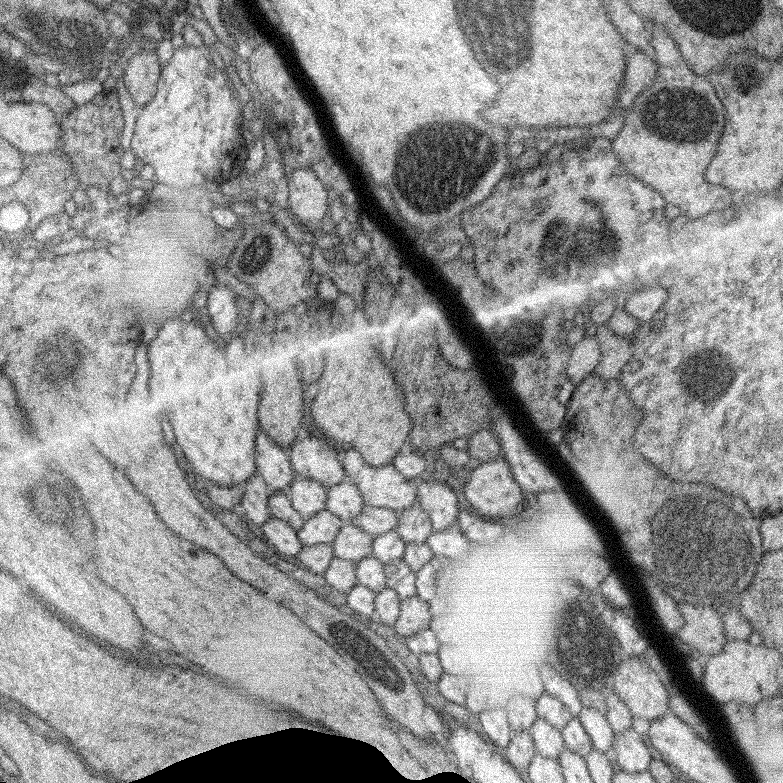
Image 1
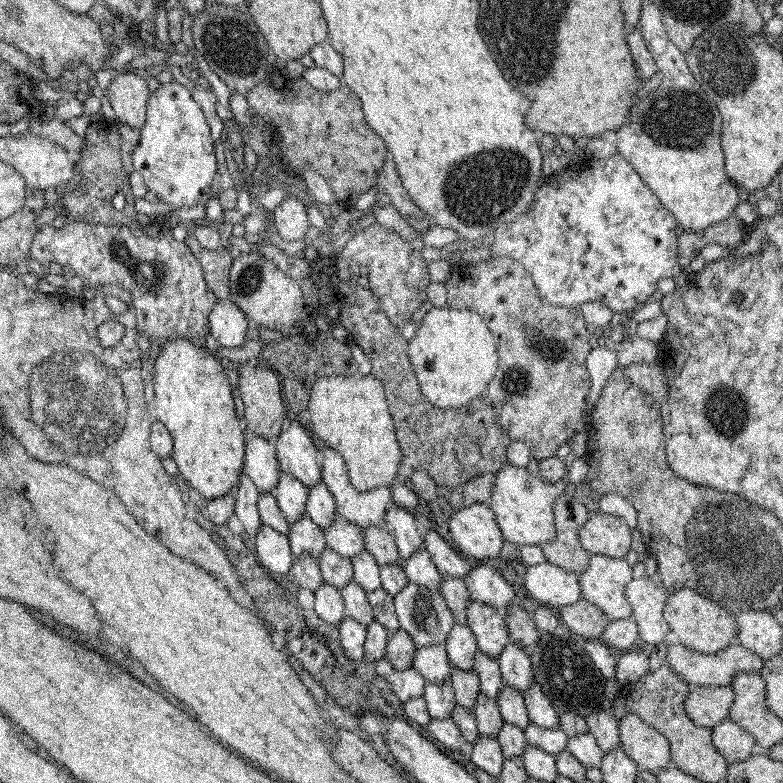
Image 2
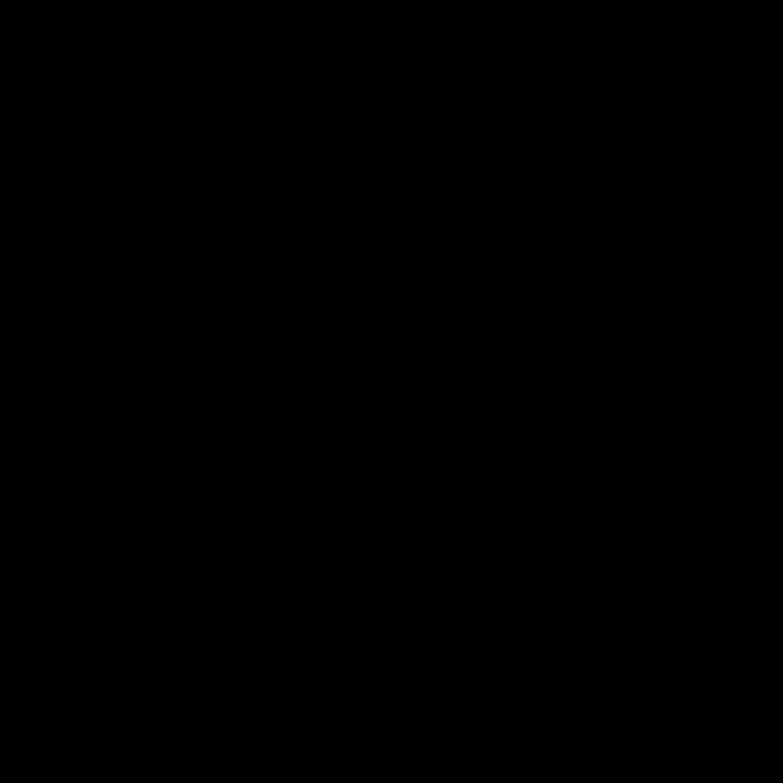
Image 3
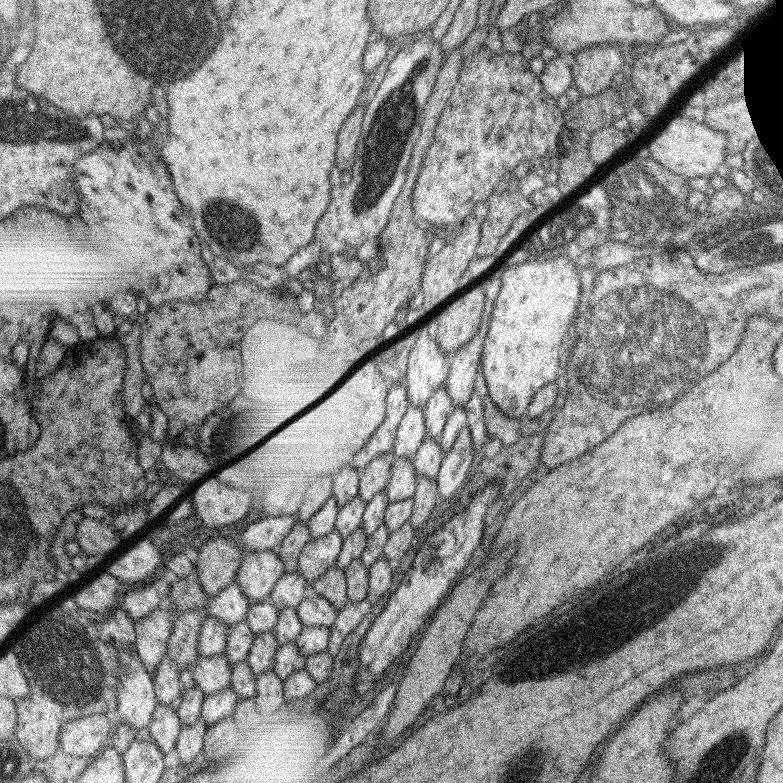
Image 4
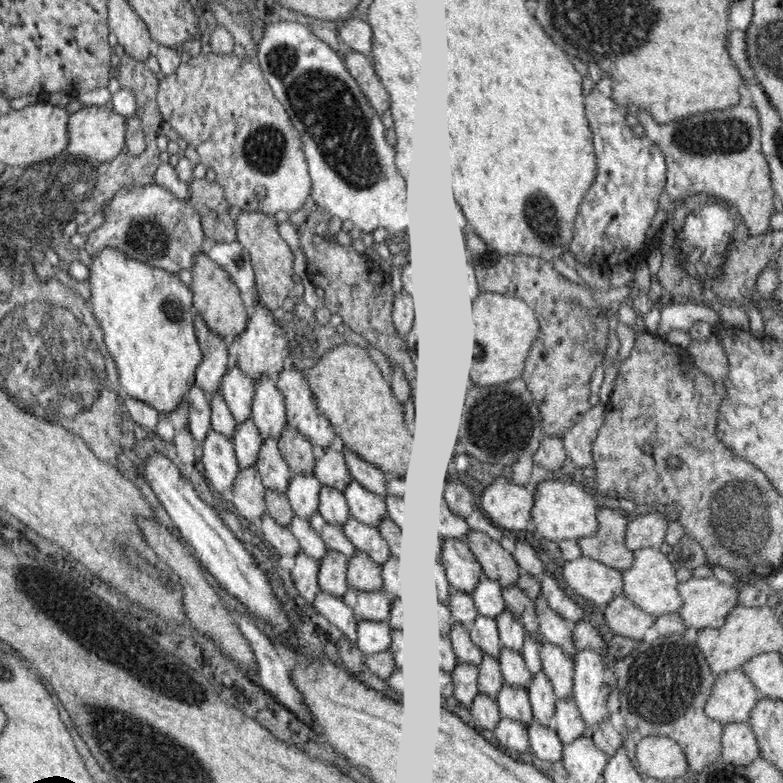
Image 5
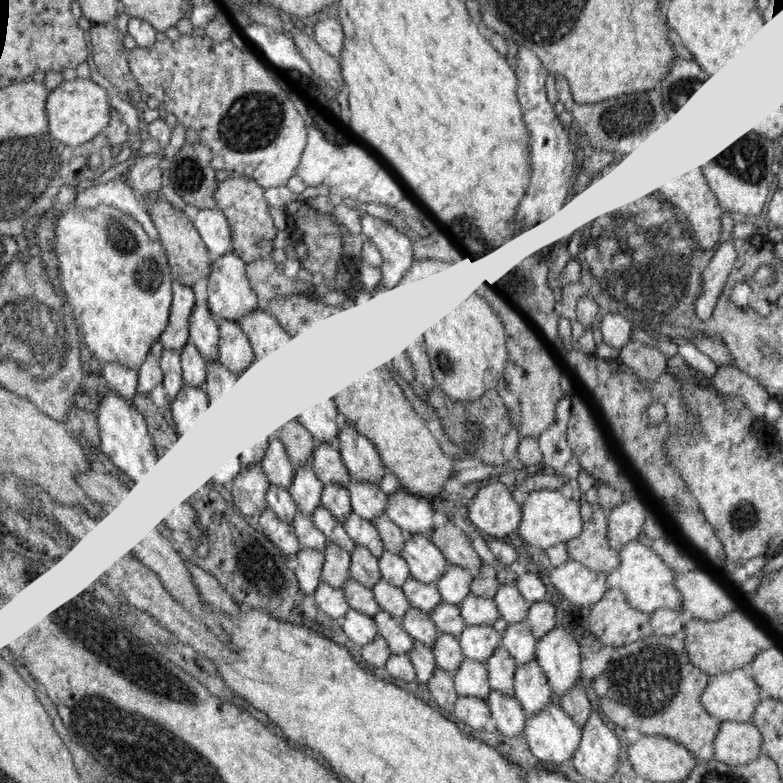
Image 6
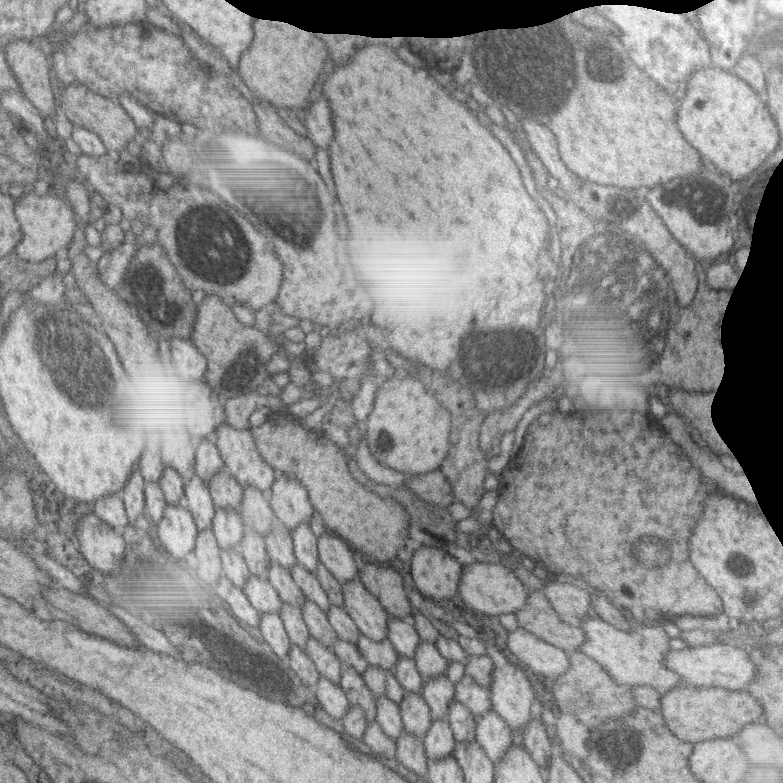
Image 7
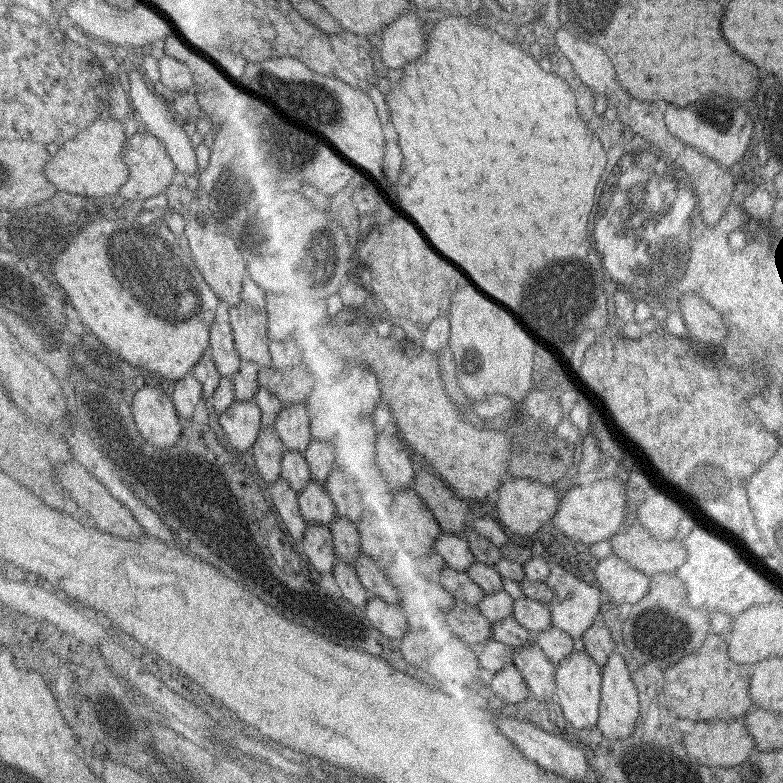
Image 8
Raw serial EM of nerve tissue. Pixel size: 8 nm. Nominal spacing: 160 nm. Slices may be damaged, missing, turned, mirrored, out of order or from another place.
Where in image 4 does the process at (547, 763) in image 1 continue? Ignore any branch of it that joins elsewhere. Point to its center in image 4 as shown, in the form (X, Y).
(219, 740)

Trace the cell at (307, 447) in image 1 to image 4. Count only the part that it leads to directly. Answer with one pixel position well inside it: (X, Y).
(426, 370)

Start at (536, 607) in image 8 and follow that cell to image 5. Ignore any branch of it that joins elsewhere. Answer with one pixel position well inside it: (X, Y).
(555, 662)

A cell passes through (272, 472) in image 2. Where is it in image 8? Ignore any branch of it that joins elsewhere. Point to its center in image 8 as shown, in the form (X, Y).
(222, 348)

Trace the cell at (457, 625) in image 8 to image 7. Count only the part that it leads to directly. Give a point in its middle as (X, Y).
(416, 715)

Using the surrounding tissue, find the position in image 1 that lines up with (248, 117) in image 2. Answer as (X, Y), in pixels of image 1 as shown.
(254, 77)

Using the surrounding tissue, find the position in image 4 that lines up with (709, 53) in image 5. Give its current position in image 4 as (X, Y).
(32, 45)

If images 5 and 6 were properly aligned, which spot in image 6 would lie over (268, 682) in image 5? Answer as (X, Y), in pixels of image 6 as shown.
(266, 685)

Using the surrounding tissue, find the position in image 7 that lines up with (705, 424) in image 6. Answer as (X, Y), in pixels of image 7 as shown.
(689, 482)

